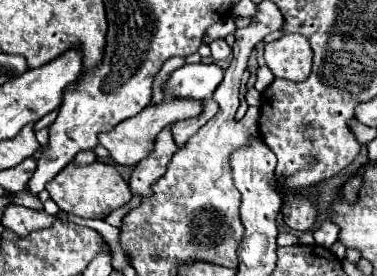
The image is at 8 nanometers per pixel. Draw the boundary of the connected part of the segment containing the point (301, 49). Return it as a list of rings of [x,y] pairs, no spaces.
[[[284,34],[264,46],[264,60],[276,78],[302,82],[310,74],[312,48],[302,34]]]

